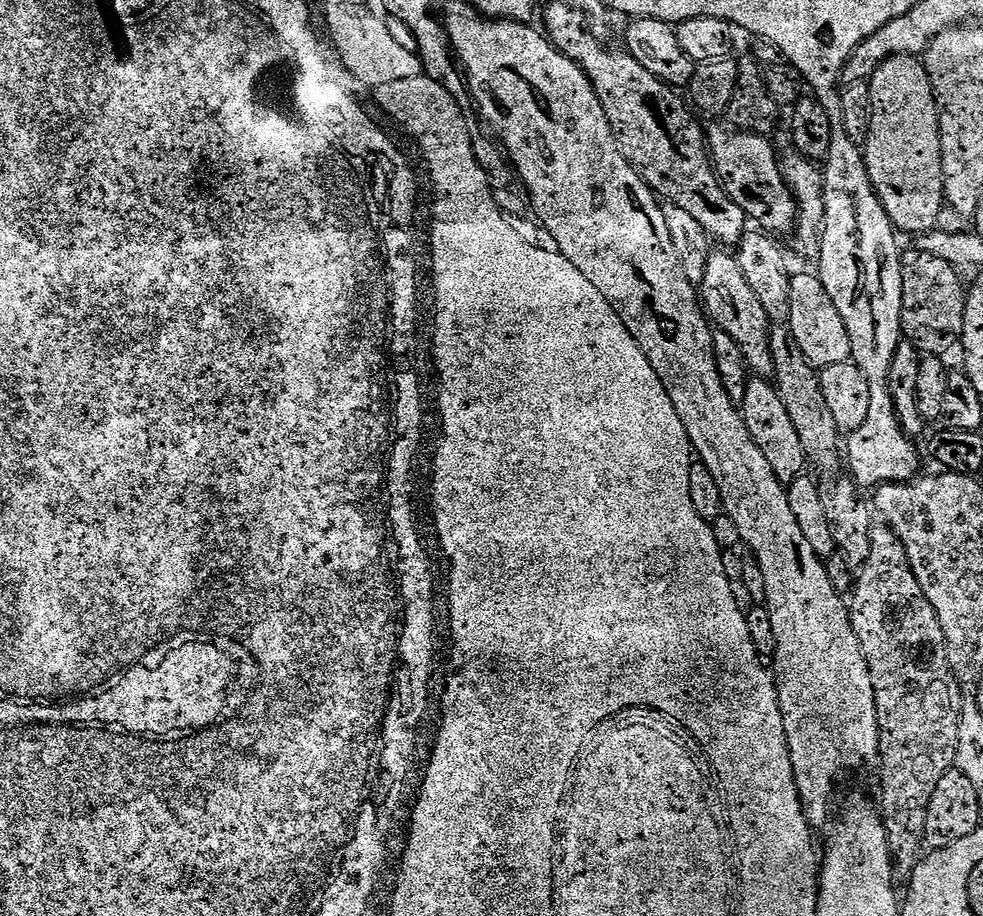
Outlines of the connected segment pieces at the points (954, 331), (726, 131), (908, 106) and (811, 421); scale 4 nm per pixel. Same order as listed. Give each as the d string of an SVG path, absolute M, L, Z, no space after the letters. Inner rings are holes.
M905 251L902 266L902 318L900 330L903 339L913 344L924 356L947 357L952 347L964 339L966 314L966 284L960 281L957 267L935 254Z
M708 124L706 128L706 139L708 150L712 158L712 166L719 176L721 184L724 185L726 194L738 206L742 206L745 217L752 220L753 225L759 226L769 234L788 232L797 227L798 224L798 197L789 181L782 171L782 160L776 157L776 148L768 141L767 135L751 130L741 130L739 127L727 128L724 124Z
M891 56L886 58L886 62L882 62L882 66L878 66L878 70L874 70L868 89L872 99L872 125L868 135L868 143L863 145L862 151L874 190L878 194L886 214L892 219L893 226L901 233L914 232L913 234L921 234L931 232L932 229L935 229L941 223L939 222L940 211L945 210L946 201L942 166L942 142L940 141L940 113L936 106L936 95L932 92L932 83L924 69L923 59L918 56Z
M776 326L769 334L770 354L773 358L773 377L776 393L786 405L794 430L798 430L798 442L806 450L809 465L820 472L836 472L842 468L842 433L834 426L834 417L828 408L826 398L822 398L820 373L808 363L802 354L802 346L794 338L791 328Z

